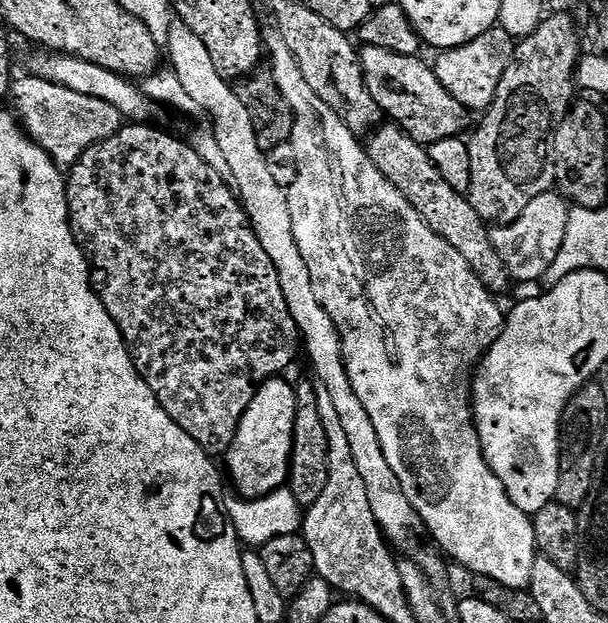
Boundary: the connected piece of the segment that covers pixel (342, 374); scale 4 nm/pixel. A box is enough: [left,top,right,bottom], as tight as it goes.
[165,21,448,581]

